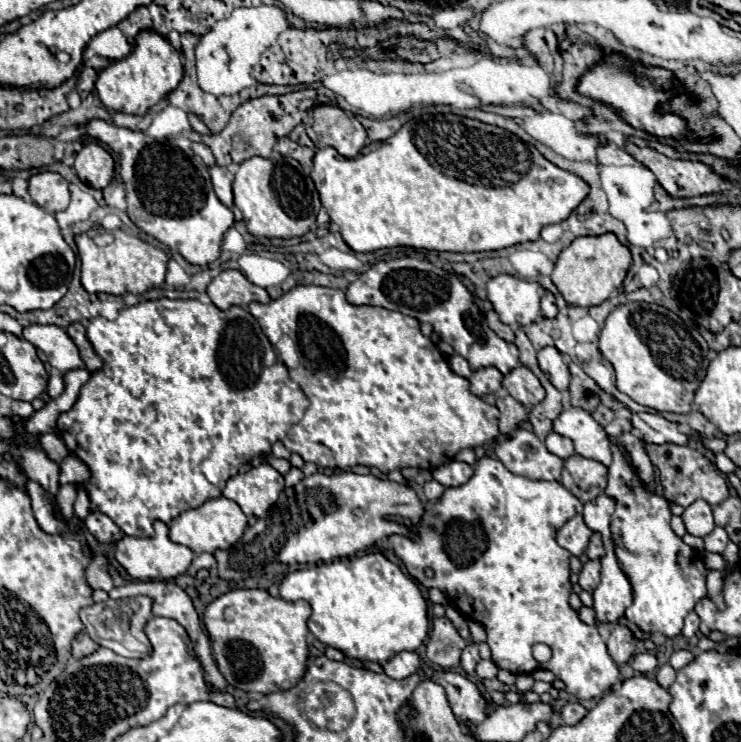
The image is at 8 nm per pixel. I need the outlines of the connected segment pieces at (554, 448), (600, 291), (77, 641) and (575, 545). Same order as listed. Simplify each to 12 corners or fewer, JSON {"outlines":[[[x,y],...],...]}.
{"outlines":[[[550,432],[546,448],[566,460],[576,454],[572,440]],[[612,234],[582,236],[556,260],[552,282],[572,306],[620,288],[630,250]],[[86,632],[74,638],[72,656],[84,656],[96,652],[98,646]],[[576,514],[556,536],[572,556],[580,556],[592,530]]]}

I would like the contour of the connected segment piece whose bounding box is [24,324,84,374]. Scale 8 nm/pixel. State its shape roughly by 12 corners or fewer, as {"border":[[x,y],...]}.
{"border":[[30,324],[24,338],[58,372],[84,368],[64,328]]}

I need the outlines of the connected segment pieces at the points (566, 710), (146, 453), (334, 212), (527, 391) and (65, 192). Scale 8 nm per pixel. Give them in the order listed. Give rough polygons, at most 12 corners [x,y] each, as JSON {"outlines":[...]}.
{"outlines":[[[580,702],[562,708],[564,724],[574,726],[586,716]],[[144,300],[56,434],[152,536],[308,398],[240,306]],[[424,114],[310,176],[354,252],[502,250],[590,190]],[[518,366],[502,386],[526,408],[546,396],[538,378]],[[48,170],[30,176],[28,194],[50,214],[70,202],[68,182]]]}

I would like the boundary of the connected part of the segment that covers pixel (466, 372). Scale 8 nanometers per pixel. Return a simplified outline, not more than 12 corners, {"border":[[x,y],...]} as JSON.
{"border":[[458,354],[450,358],[450,368],[456,374],[470,378],[468,362]]}

